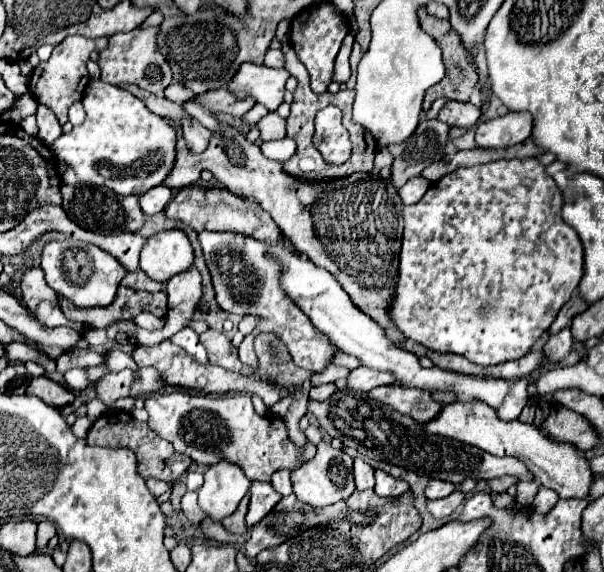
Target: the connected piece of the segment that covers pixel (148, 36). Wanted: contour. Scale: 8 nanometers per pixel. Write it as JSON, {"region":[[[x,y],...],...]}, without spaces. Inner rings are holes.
{"region":[[[159,26],[149,28],[135,28],[131,32],[117,32],[109,38],[109,44],[103,52],[99,52],[99,68],[101,68],[101,80],[107,84],[137,84],[139,88],[145,88],[149,92],[163,92],[171,84],[171,68],[165,60],[165,56],[159,52],[157,46],[157,32]]]}

